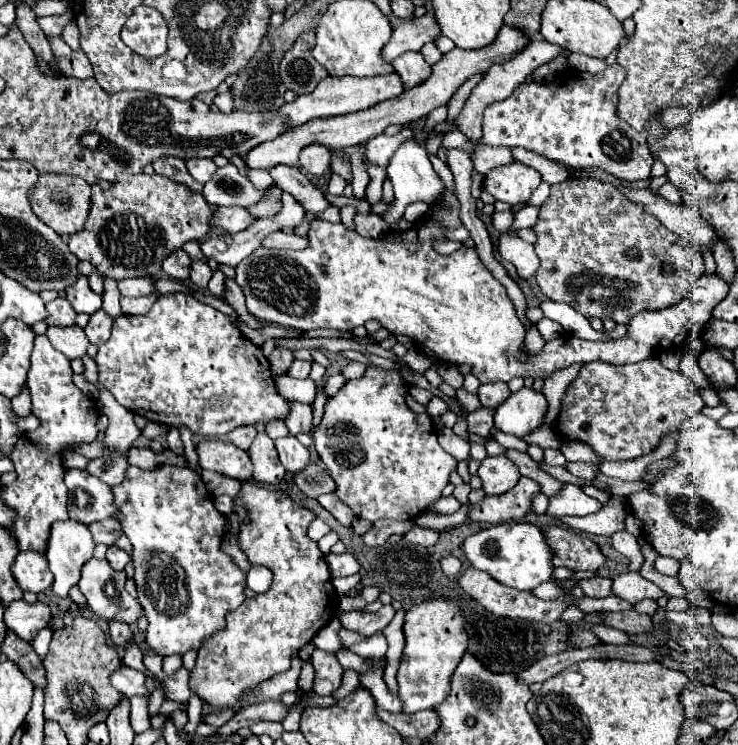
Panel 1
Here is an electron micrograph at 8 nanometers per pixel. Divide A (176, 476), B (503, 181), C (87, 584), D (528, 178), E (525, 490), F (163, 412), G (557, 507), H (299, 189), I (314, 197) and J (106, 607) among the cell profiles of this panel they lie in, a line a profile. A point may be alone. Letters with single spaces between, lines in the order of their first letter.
A
B D
C J
E
F
G
H I

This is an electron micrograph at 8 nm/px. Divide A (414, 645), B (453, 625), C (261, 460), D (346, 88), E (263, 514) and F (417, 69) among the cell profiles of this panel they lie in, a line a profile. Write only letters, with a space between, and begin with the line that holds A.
A B
C
D
E
F

